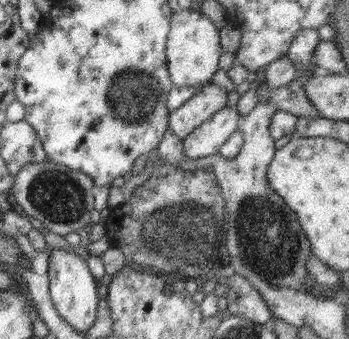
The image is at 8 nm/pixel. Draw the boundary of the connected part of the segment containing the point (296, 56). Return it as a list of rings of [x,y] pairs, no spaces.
[[[312,28],[301,29],[292,38],[286,57],[295,68],[299,68],[299,77],[295,80],[298,80],[303,88],[304,84],[316,75],[313,53],[320,40],[318,31]]]

